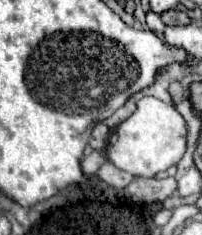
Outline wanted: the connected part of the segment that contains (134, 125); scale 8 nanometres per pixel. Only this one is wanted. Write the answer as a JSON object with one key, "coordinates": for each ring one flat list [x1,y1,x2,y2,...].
{"coordinates":[[141,97,137,101,137,109,109,135,105,153,115,167,131,175,155,177,159,171,179,163,185,149,185,135,185,121,171,103,163,103,157,97]]}

